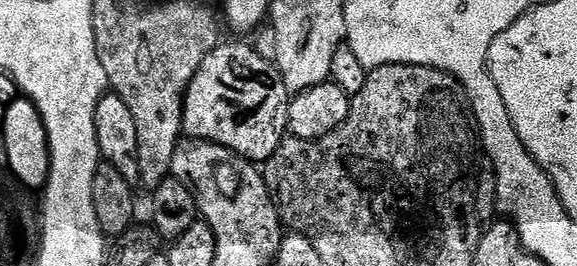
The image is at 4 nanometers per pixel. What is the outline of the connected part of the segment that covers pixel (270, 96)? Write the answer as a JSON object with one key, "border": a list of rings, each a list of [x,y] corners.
{"border":[[[219,43],[217,48],[200,62],[196,78],[186,91],[182,131],[191,141],[219,144],[232,150],[238,156],[251,162],[265,162],[273,158],[282,141],[287,139],[286,123],[292,93],[284,86],[284,78],[279,74],[273,59],[261,56],[246,44]]]}

